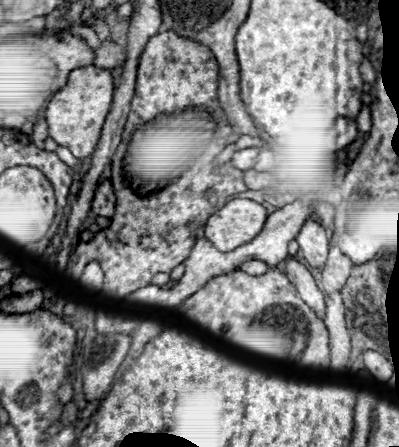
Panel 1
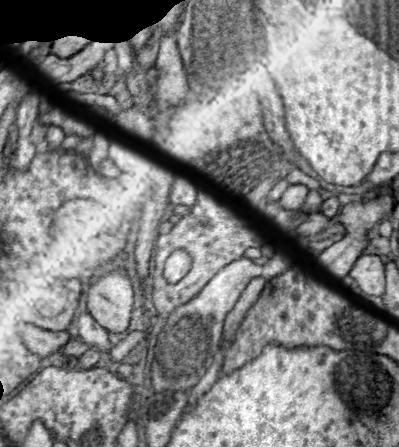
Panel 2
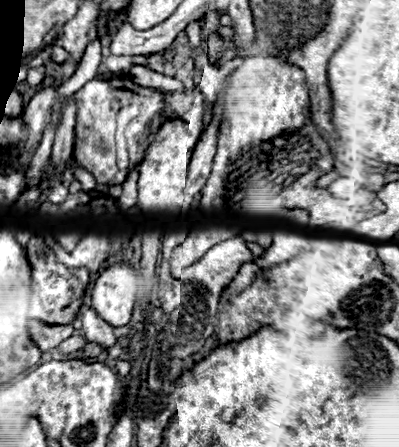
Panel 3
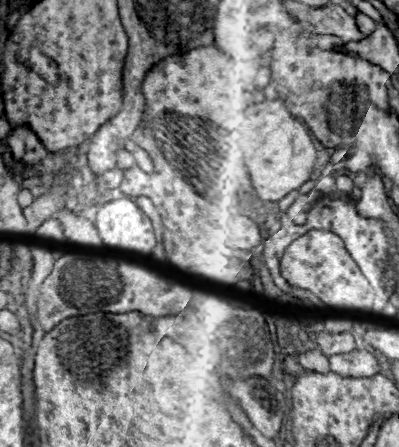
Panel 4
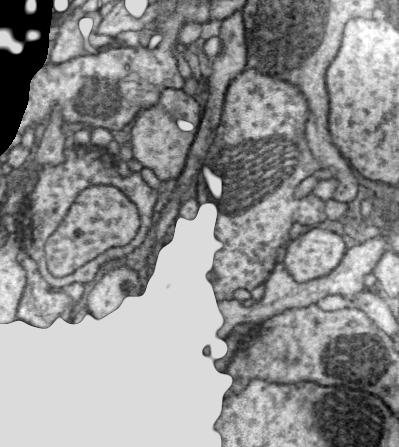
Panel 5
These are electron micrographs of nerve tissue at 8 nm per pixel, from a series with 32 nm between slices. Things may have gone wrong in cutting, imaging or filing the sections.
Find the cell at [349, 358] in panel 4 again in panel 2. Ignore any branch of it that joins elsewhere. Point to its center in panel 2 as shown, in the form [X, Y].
[89, 359]

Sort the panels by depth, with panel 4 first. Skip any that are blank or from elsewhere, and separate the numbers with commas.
4, 5, 1, 2, 3

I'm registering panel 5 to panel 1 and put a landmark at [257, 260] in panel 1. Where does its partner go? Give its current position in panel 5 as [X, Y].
[332, 295]

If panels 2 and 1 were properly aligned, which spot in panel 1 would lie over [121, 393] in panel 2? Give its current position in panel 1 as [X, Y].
[60, 340]

